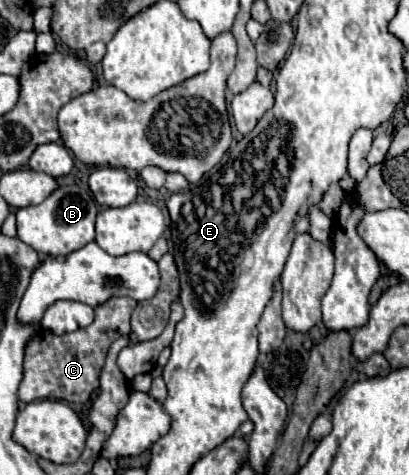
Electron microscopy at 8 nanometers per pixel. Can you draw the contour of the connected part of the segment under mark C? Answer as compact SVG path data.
M114 296L94 308L96 318L86 328L62 336L56 336L50 330L40 328L26 346L24 378L18 388L18 398L22 402L32 402L40 398L64 400L72 404L88 402L90 394L98 388L98 378L110 344L122 334L130 334L130 316L136 304L138 302L134 298Z

